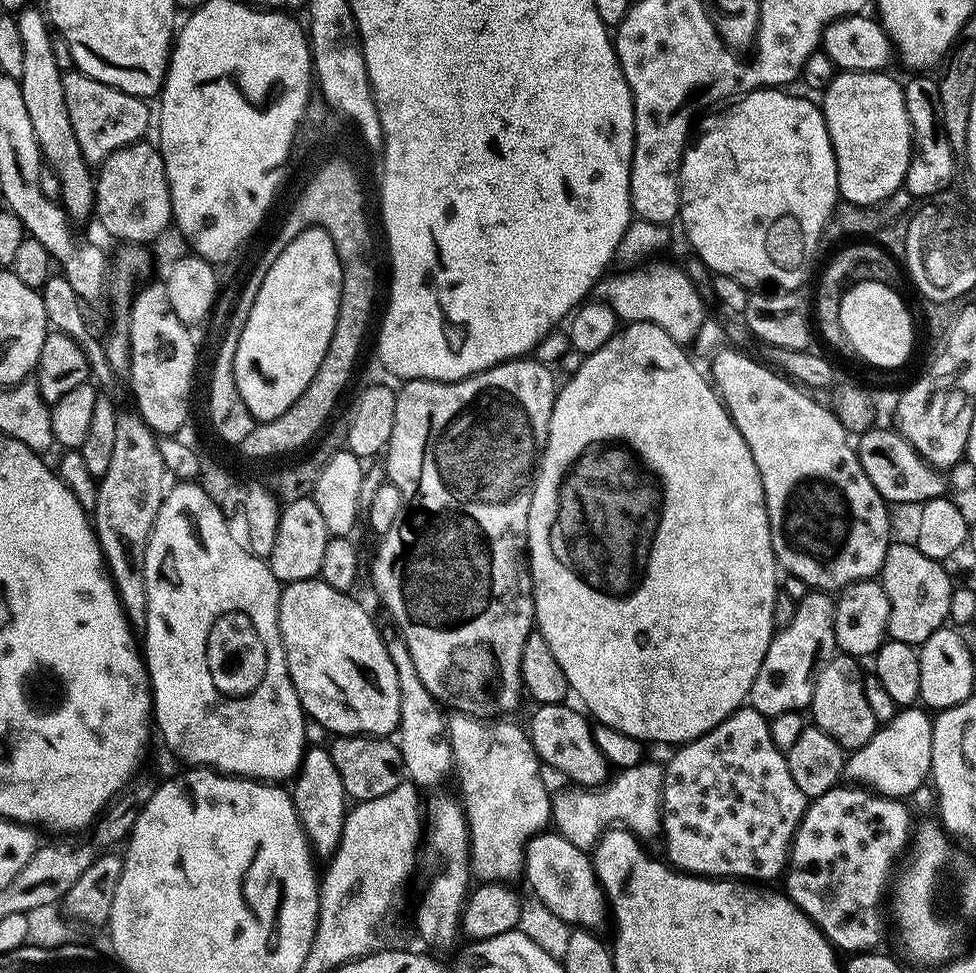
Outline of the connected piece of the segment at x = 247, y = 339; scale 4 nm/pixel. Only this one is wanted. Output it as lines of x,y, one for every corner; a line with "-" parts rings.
321,226
305,227
305,232
300,232
291,237
289,244
278,254
274,264
270,266
269,272
262,280
262,286
258,289
258,298
254,298
252,312
246,318
242,334
236,343
236,353
234,354
234,382
236,383
236,393
242,398
246,410
250,410
253,421
265,421
276,419
280,414
285,414
290,406
298,400
307,390
311,379
317,374
322,366
323,358
326,356
327,348
330,346
331,335
334,334
334,326
339,316
339,302
343,294
344,267
340,265
340,254
336,250
336,244
332,240
330,233

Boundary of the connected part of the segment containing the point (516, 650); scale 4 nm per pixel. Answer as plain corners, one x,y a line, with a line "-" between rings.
532,573
526,576
526,594
512,594
512,596
500,594
500,598
496,600
498,602
478,602
478,604
472,602
474,604
472,620
452,624
450,632
462,638
462,644
472,644
472,640
488,640
488,644
496,644
496,652
500,652
500,664
504,664
504,684
516,690
521,687
522,646
534,630
536,606
532,603

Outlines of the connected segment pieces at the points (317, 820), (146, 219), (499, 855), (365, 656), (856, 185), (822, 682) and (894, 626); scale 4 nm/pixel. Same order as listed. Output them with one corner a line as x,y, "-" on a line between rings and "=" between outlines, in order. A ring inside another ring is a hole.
309,747
305,751
304,761
300,763
300,770
294,777
295,784
296,789
291,789
290,795
312,851
317,857
331,857
342,838
344,817
350,809
350,797
344,792
342,777
338,774
327,747
=
137,142
114,150
98,165
95,173
96,202
94,220
101,224
116,240
132,246
148,246
173,223
172,199
168,179
164,173
164,160
155,143
=
453,711
447,717
448,737
452,743
452,759
454,761
455,779
460,779
460,792
462,803
464,805
464,817
468,820
468,857
472,860
472,874
477,881
480,882
514,882
524,876
524,852
527,844
532,838
549,827
552,818
552,797
550,788
544,785
544,776
540,773
542,769
542,761
536,755
534,746
532,745
532,737
527,731
524,732
518,725
512,721
512,718
481,718
478,716
468,716
465,712
=
322,579
303,580
283,585
280,593
280,637
288,663
288,673
300,705
336,736
391,737
400,722
398,698
398,674
394,674
394,662
386,654
381,629
376,629
372,616
355,600
355,595
334,590
=
837,71
829,82
827,88
823,89
824,104
822,103
822,111
824,113
824,121
826,122
826,130
830,134
830,142
834,150
834,158
836,159
836,173
838,174
838,192
847,203
850,204
877,204
885,200
890,194
901,191
904,188
904,179
908,173
908,157
910,155
910,137
912,135
912,127
908,121
906,114
906,102
904,101
904,90
901,81
896,81
892,76
884,76
883,71
879,72
846,72
=
837,654
831,664
820,671
814,686
814,698
810,705
811,723
822,729
834,742
838,742
846,750
855,750
866,746
878,727
873,712
866,702
866,690
862,672
856,669
857,661
851,656
=
889,543
878,579
890,602
888,636
891,639
919,646
926,642
926,638
930,638
930,634
949,623
950,594
954,581
948,577
944,568
947,567
941,561
926,558
926,554
922,554
922,550
918,550
915,543

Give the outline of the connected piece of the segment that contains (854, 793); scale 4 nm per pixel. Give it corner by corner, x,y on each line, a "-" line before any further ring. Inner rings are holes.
863,786
844,787
826,790
826,794
815,797
804,811
802,822
792,839
792,849
788,851
788,866
782,877
782,888
818,925
833,948
844,954
855,954
876,950
883,945
880,943
884,940
886,912
879,908
879,904
883,900
885,903
886,893
897,867
896,859
909,851
914,835
914,819
908,813
908,808
904,805
907,803
903,799
881,796

